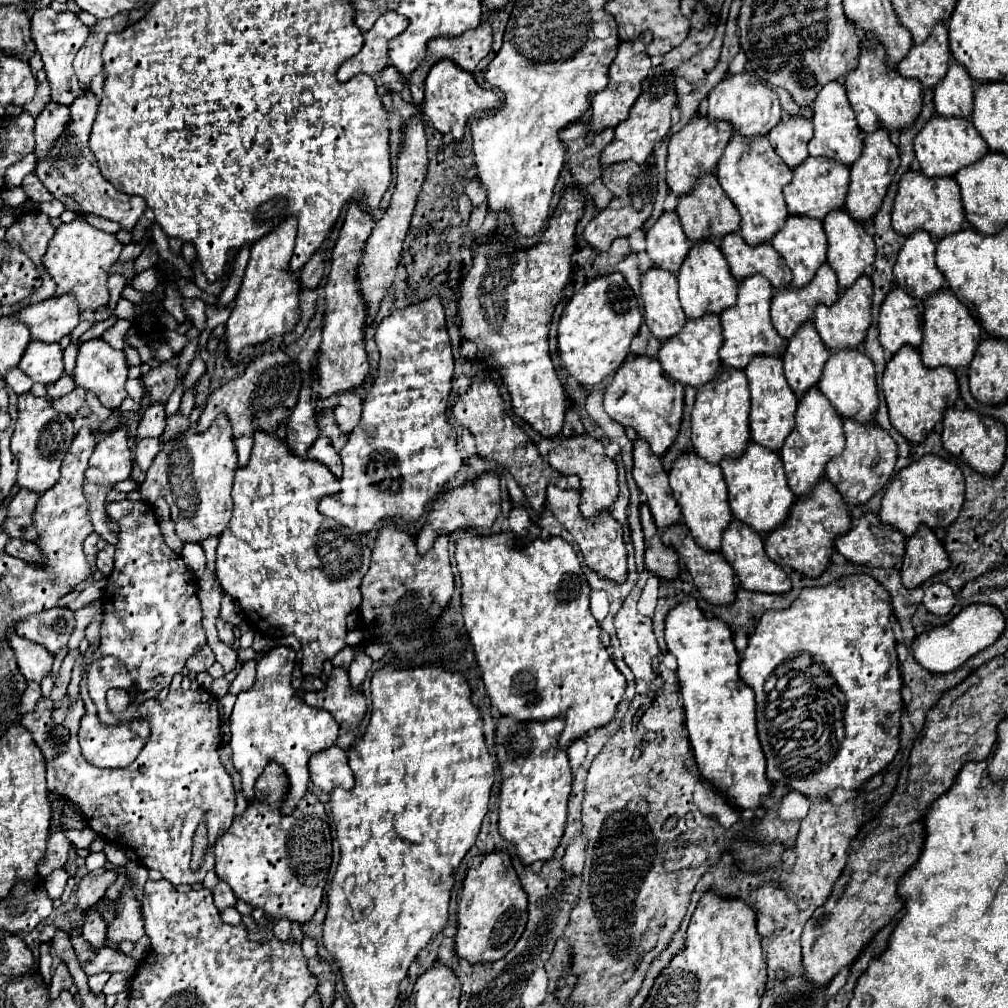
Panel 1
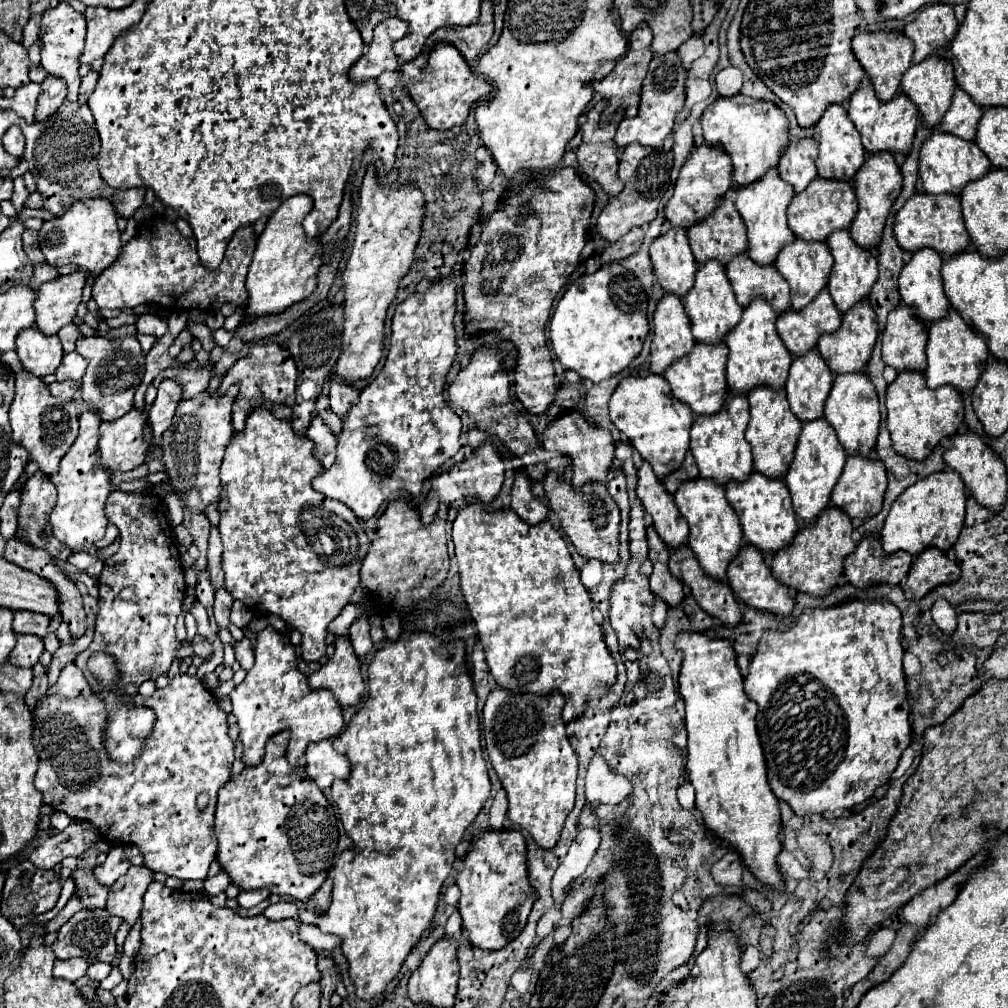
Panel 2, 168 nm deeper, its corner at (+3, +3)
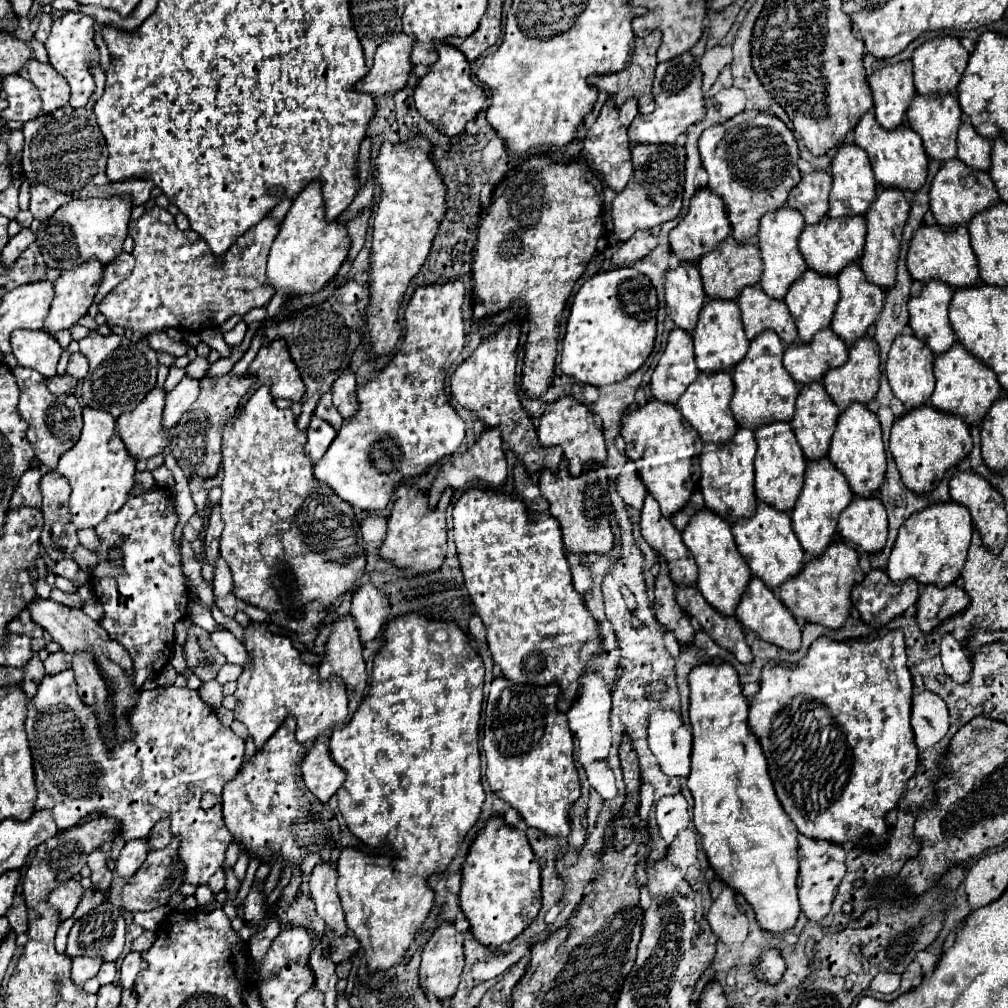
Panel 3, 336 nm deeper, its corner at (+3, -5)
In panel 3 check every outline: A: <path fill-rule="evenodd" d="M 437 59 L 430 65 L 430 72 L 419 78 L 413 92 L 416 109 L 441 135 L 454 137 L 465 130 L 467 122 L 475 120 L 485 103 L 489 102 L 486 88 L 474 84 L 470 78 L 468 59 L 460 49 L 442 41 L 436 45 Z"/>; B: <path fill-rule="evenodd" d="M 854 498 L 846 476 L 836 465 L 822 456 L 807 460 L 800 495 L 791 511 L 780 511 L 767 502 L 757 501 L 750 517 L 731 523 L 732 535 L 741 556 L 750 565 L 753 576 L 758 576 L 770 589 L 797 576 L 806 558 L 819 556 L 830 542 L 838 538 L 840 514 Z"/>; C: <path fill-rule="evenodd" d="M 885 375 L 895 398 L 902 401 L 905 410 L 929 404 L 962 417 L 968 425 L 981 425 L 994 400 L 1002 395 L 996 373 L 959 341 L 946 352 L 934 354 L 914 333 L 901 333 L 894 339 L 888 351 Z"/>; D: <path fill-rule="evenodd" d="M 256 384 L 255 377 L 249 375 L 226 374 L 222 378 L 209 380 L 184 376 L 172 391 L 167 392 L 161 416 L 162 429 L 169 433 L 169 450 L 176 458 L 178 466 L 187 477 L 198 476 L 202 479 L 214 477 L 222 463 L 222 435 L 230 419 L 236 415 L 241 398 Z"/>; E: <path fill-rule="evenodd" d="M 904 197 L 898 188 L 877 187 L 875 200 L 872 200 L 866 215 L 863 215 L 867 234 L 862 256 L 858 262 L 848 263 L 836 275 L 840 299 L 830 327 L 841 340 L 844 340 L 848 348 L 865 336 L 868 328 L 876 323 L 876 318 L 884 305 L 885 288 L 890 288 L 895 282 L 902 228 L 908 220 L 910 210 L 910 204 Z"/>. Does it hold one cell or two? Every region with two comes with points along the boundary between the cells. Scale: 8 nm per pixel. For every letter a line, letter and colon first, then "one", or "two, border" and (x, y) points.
A: one
B: two, border (790, 512), (791, 528), (806, 556)
C: two, border (935, 354), (932, 363), (934, 387), (928, 403)
D: two, border (200, 381), (197, 397), (169, 432)
E: two, border (858, 262), (865, 277), (884, 289)

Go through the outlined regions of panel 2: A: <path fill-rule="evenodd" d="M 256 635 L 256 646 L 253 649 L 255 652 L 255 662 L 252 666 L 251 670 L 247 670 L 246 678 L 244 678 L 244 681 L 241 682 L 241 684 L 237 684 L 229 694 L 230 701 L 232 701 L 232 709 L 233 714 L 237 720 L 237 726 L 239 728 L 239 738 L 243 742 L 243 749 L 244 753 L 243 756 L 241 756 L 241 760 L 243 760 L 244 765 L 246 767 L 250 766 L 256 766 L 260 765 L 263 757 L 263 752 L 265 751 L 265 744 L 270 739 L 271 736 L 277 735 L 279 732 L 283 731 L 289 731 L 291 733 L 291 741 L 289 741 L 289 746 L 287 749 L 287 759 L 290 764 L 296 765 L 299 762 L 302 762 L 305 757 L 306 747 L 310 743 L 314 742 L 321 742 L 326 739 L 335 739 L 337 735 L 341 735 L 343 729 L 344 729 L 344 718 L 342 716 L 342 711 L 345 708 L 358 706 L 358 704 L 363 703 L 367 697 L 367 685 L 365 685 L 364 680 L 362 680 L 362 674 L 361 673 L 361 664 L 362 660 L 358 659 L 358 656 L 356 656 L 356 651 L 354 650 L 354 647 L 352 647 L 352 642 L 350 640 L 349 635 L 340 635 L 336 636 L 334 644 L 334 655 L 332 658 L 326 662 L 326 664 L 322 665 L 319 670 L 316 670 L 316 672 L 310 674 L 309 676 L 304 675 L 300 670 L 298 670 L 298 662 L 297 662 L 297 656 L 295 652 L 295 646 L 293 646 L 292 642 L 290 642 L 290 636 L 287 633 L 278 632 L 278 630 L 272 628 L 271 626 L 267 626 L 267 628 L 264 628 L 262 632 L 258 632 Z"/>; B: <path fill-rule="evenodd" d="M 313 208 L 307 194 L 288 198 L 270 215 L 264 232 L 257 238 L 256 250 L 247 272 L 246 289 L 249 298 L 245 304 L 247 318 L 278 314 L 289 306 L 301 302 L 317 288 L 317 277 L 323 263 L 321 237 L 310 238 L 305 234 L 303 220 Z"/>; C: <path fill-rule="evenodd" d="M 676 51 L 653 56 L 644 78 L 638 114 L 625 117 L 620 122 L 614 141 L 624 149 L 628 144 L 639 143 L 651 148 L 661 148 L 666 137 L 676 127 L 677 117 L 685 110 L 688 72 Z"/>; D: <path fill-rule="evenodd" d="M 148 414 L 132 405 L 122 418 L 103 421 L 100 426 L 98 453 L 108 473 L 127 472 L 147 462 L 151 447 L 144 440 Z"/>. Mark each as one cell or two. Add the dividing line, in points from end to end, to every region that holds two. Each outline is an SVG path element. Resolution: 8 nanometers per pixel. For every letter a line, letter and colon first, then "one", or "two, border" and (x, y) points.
A: two, border (307, 676), (307, 682), (312, 688), (325, 687), (343, 708)
B: one
C: one
D: one

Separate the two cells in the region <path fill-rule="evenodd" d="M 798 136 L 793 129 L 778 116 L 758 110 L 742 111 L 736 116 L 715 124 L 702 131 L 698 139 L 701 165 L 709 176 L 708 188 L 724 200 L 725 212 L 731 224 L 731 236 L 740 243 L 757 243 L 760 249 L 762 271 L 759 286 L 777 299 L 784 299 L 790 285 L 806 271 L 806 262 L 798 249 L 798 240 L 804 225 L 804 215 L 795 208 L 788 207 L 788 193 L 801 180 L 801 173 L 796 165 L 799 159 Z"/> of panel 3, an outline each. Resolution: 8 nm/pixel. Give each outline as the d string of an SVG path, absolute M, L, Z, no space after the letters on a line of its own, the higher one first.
M758 110L742 111L736 116L702 131L698 139L701 165L709 176L708 188L724 200L725 212L731 224L731 236L740 243L757 243L760 219L764 214L787 203L788 193L801 180L796 165L799 159L798 136L778 116Z
M787 203L776 211L767 212L762 216L757 233L757 246L760 249L762 271L759 286L762 290L777 299L784 299L790 285L806 271L806 262L798 249L798 240L804 225L804 215Z

